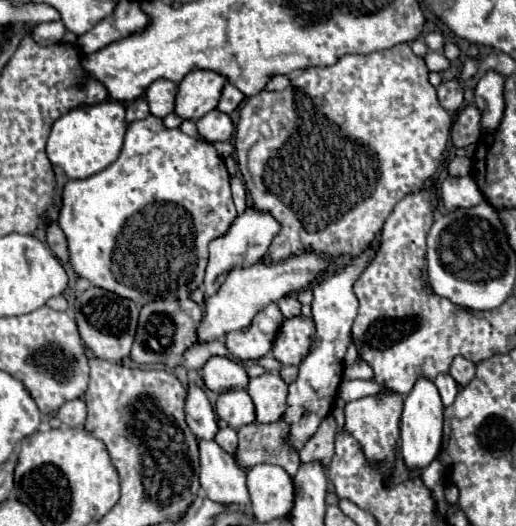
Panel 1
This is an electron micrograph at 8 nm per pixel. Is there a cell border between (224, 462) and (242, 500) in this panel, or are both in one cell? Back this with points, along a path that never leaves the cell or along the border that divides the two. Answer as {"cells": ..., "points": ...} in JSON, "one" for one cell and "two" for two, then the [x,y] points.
{"cells":"one","points":[[233,478]]}

